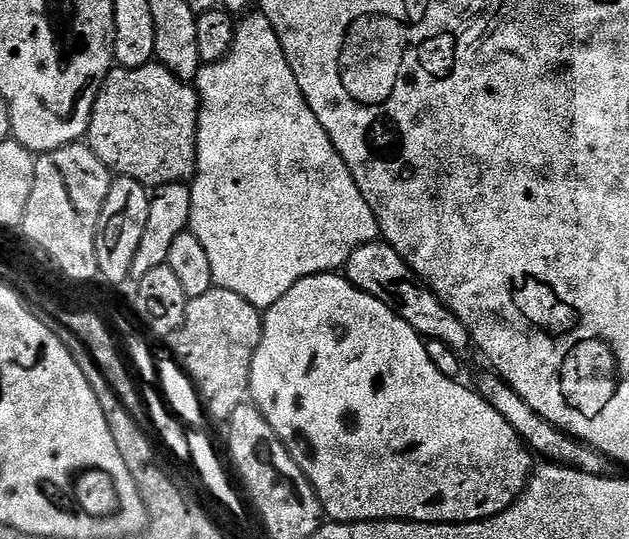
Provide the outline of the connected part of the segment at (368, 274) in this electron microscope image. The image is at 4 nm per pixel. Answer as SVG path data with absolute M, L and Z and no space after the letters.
M379 239L364 243L364 247L356 247L344 266L344 275L352 287L372 295L372 299L380 299L384 307L396 311L396 315L400 315L400 319L408 322L423 338L443 341L448 343L448 347L459 351L471 348L470 333L464 323L452 315L452 311L443 305L442 300L415 275L404 259L400 259L400 255L396 255L396 251L386 241Z

